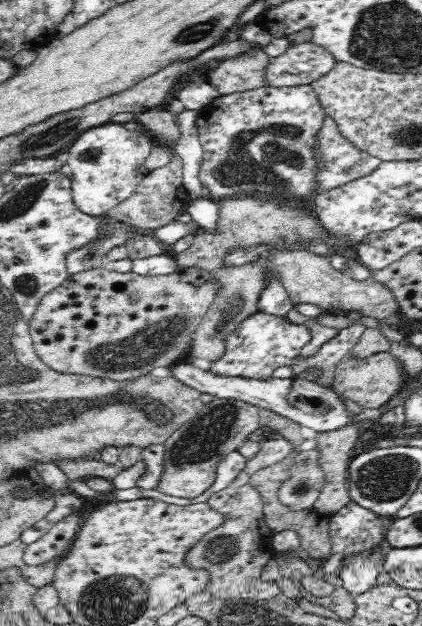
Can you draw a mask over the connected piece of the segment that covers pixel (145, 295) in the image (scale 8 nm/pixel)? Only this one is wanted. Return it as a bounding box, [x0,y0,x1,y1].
[27,267,220,381]

